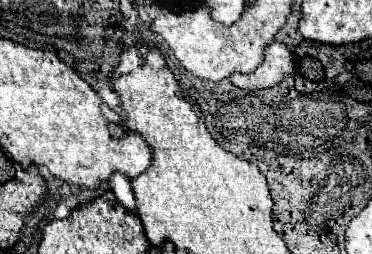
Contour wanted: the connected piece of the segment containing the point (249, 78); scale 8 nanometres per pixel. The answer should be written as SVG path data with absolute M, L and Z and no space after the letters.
M273 42L265 50L265 60L255 72L251 72L251 74L231 74L229 80L239 88L257 90L257 88L275 86L293 72L295 72L295 62L293 62L293 54L287 48L287 44Z

